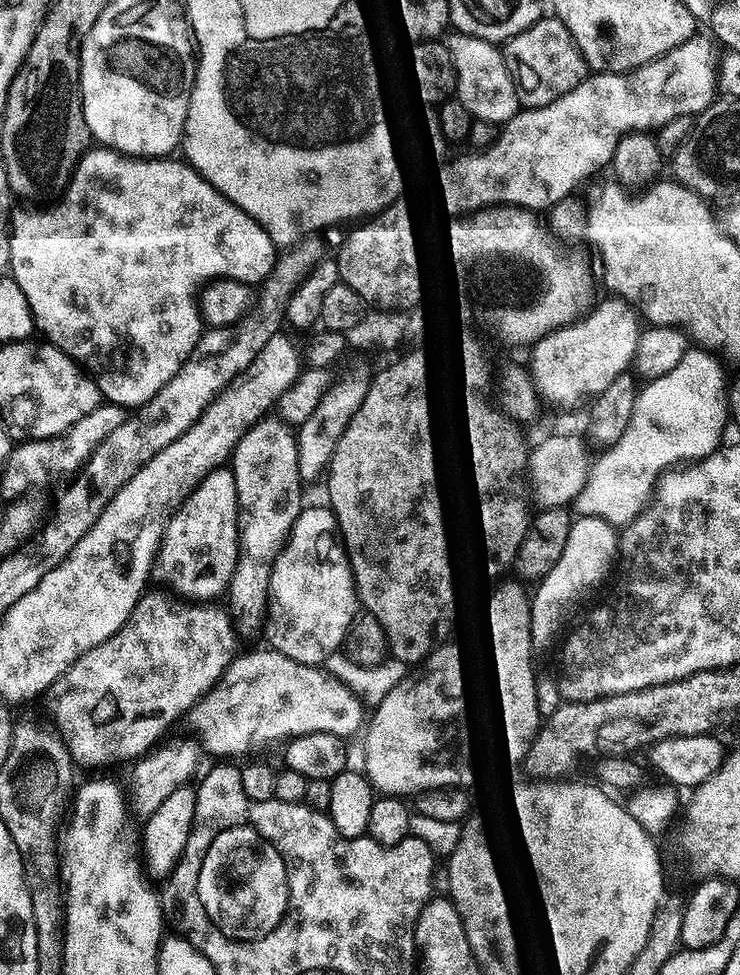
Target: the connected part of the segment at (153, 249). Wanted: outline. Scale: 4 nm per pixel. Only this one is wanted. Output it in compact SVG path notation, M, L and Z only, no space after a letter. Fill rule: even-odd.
M92 146L92 149L81 158L76 164L76 169L72 172L72 177L68 180L68 189L64 192L64 197L57 202L53 208L48 208L44 213L40 212L20 212L17 216L13 215L10 220L10 235L8 241L10 242L10 258L8 259L8 268L10 274L18 282L18 286L22 286L22 294L26 294L26 302L30 306L30 314L32 315L32 323L37 333L41 332L43 339L47 343L52 344L58 350L62 350L71 360L75 360L85 372L91 376L92 381L98 386L101 397L109 404L118 404L125 410L135 410L140 405L145 404L149 398L153 397L174 376L177 370L180 369L180 365L184 363L186 357L195 349L198 339L198 332L192 329L192 324L188 320L183 320L180 317L180 304L184 304L188 300L188 295L192 292L192 286L201 285L203 282L211 282L217 278L222 280L238 280L241 284L247 286L259 285L264 280L265 276L269 273L274 263L274 253L272 254L272 248L274 248L274 242L269 239L265 234L263 228L256 223L255 220L251 220L247 214L237 208L235 204L231 204L227 198L217 192L215 188L211 188L205 180L201 179L197 172L193 172L191 167L187 163L181 162L179 159L172 160L173 158L133 158L128 154L121 154L112 151L110 148L103 146Z

